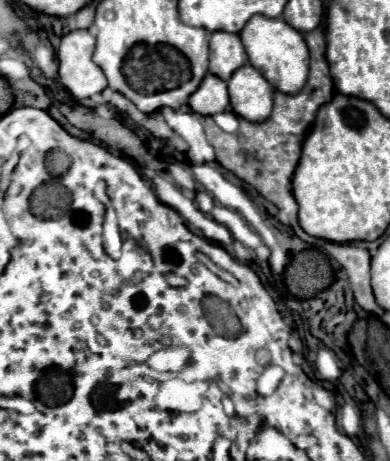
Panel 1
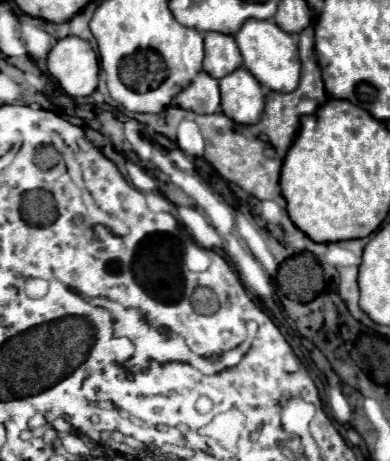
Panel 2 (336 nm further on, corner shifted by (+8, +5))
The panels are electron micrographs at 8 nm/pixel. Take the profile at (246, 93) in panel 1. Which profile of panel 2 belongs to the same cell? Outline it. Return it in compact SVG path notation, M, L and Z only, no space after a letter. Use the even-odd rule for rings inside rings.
M240 67L220 79L222 111L242 125L252 125L260 119L264 109L264 89L254 75Z

